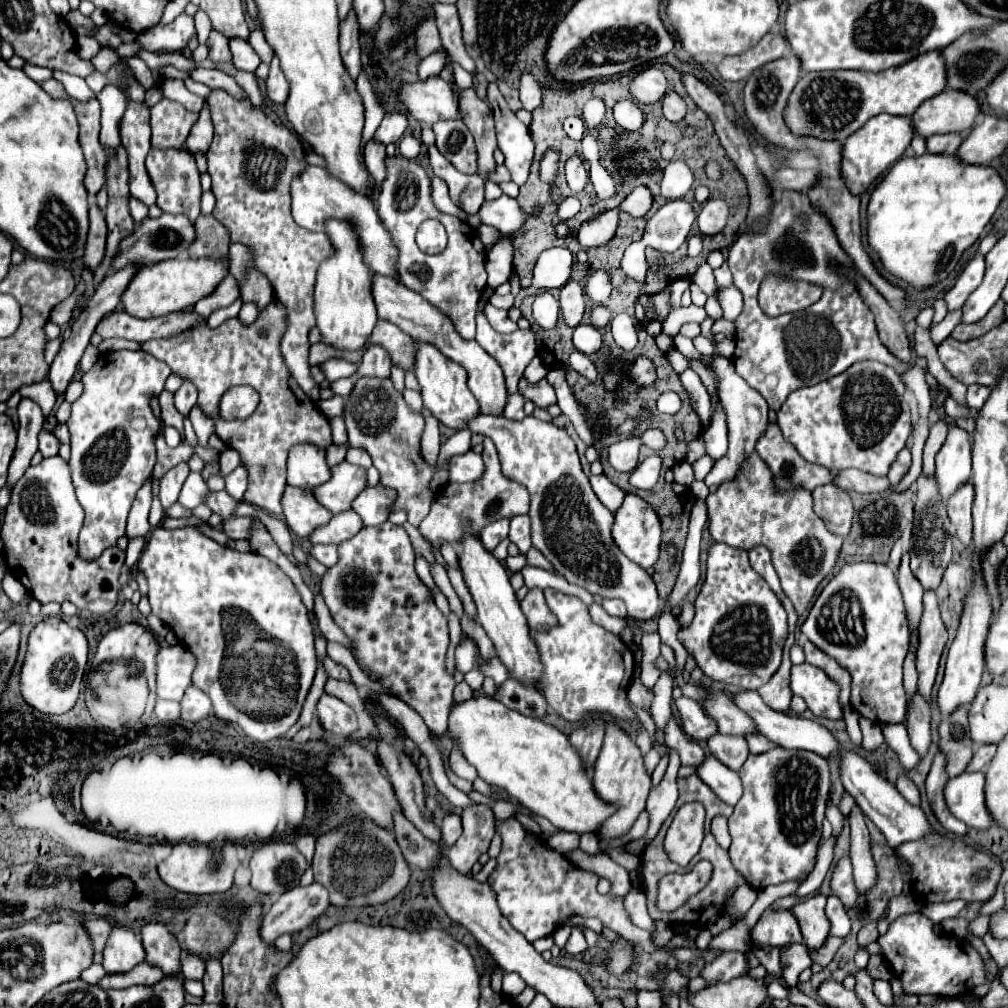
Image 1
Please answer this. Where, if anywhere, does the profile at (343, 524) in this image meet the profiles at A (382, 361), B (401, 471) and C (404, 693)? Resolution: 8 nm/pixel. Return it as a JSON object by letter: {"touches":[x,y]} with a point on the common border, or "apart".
{"A":"apart","B":"apart","C":{"touches":[352,536]}}

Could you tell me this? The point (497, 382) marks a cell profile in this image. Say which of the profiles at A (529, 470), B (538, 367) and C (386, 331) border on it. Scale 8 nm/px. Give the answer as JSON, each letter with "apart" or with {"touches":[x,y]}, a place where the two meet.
{"A":{"touches":[490,414]},"B":"apart","C":{"touches":[397,327]}}

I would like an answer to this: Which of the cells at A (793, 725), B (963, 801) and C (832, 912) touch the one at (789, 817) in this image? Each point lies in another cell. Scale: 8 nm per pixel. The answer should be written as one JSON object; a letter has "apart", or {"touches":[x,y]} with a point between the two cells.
{"A":{"touches":[803,749]},"B":"apart","C":"apart"}

